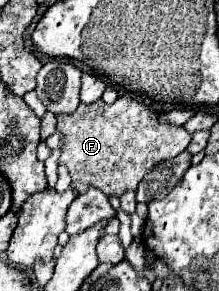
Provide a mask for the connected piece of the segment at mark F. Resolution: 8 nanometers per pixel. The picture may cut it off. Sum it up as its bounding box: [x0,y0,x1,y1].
[57,95,191,197]

